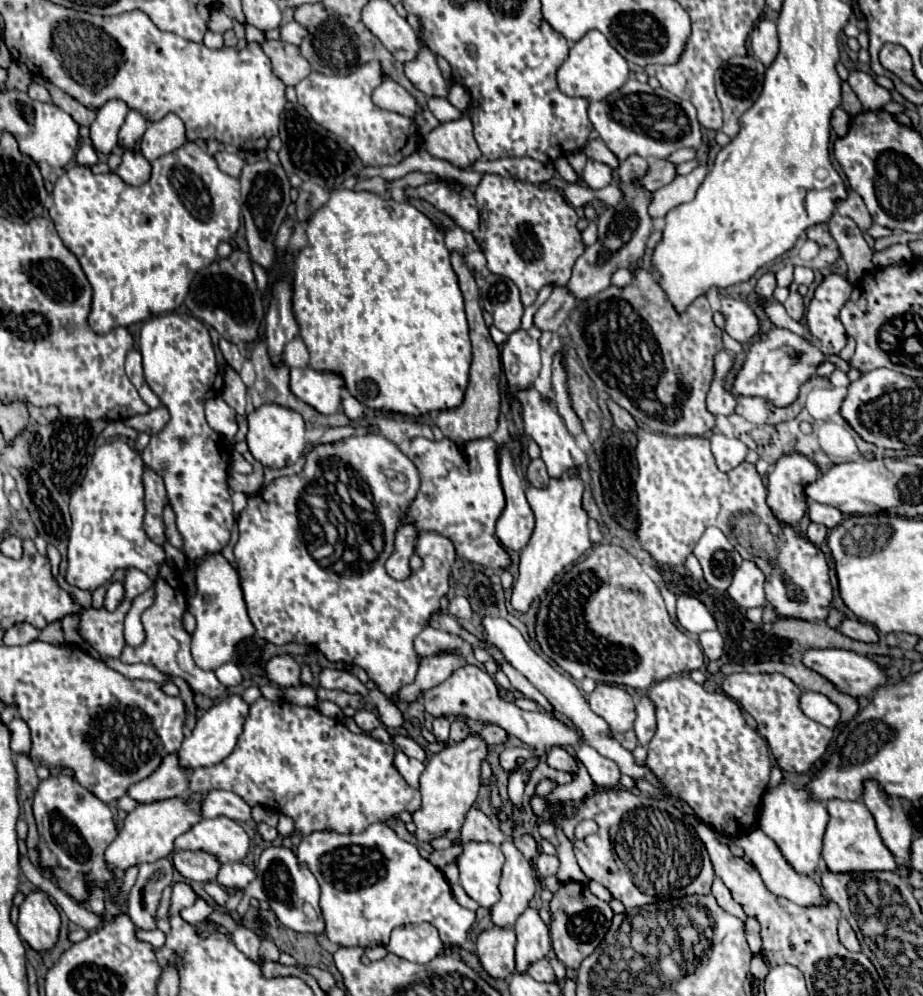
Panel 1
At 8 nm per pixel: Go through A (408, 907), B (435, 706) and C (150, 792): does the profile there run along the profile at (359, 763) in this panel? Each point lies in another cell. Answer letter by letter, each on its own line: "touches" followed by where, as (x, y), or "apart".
A: touches (346, 833)
B: apart
C: touches (188, 781)

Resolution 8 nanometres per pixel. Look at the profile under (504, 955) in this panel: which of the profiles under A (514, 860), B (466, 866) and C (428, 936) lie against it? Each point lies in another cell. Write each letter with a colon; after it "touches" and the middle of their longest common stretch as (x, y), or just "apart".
A: touches (501, 926)
B: apart
C: apart

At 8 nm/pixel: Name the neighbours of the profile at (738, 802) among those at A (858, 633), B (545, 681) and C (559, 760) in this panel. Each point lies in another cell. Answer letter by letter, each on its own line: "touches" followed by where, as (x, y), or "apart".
A: apart
B: touches (651, 772)
C: apart

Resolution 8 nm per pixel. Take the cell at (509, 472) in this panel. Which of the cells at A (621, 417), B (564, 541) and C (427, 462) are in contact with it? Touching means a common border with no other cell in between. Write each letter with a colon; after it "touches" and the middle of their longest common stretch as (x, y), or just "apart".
A: apart
B: touches (534, 518)
C: touches (504, 503)

